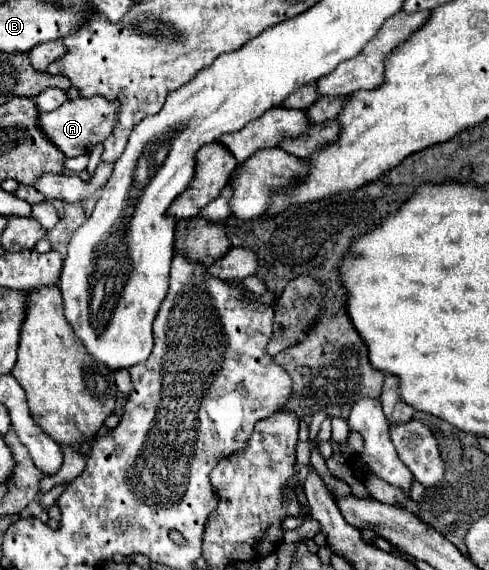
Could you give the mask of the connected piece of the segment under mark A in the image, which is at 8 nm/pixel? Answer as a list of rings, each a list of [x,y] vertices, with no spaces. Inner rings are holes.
[[[105,96],[75,98],[75,100],[67,100],[63,106],[59,106],[53,112],[41,114],[39,126],[47,134],[47,138],[51,138],[59,146],[59,150],[65,156],[73,158],[81,154],[89,154],[97,144],[101,144],[113,132],[117,124],[117,108],[121,108],[121,104],[117,104],[117,100],[105,100]]]

